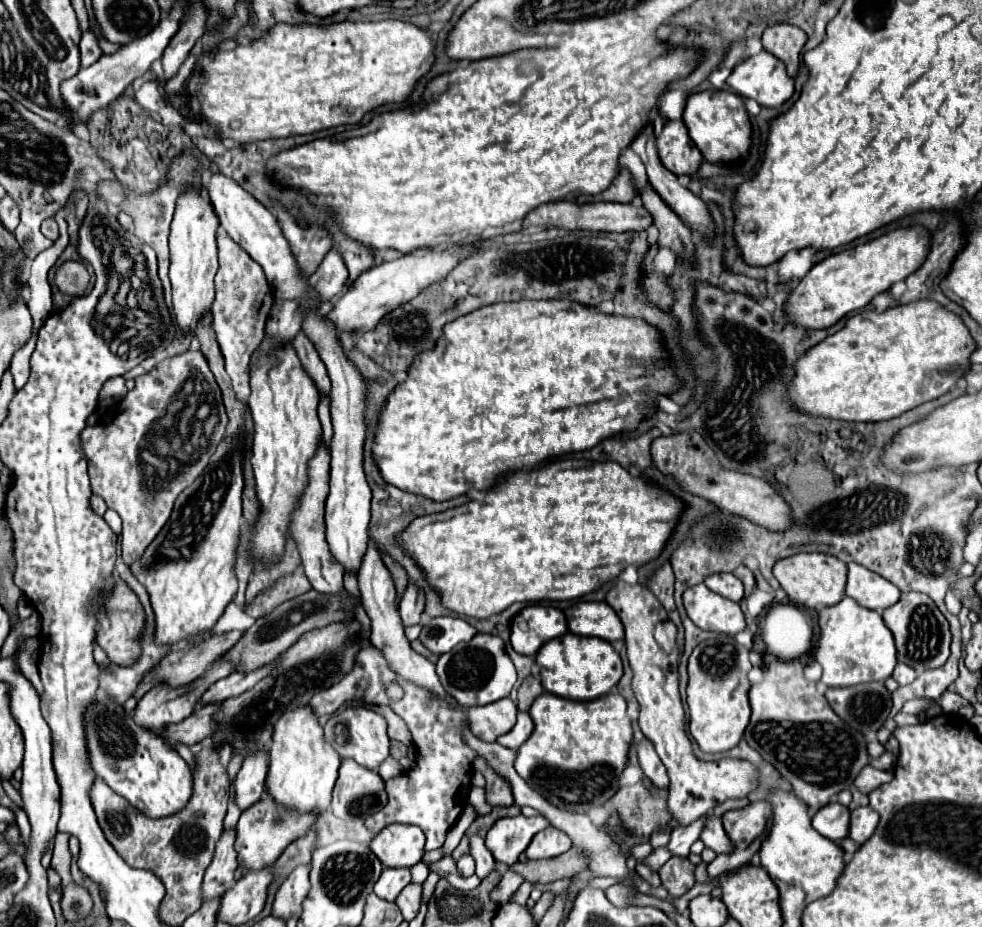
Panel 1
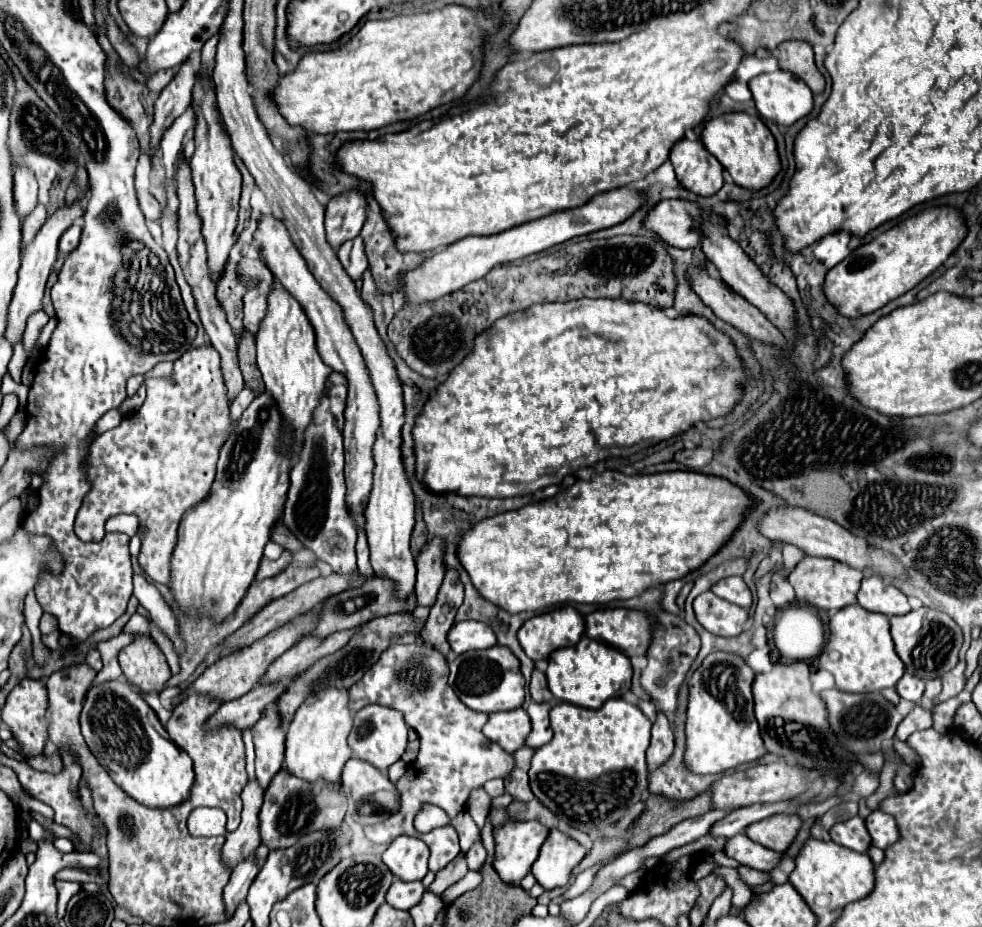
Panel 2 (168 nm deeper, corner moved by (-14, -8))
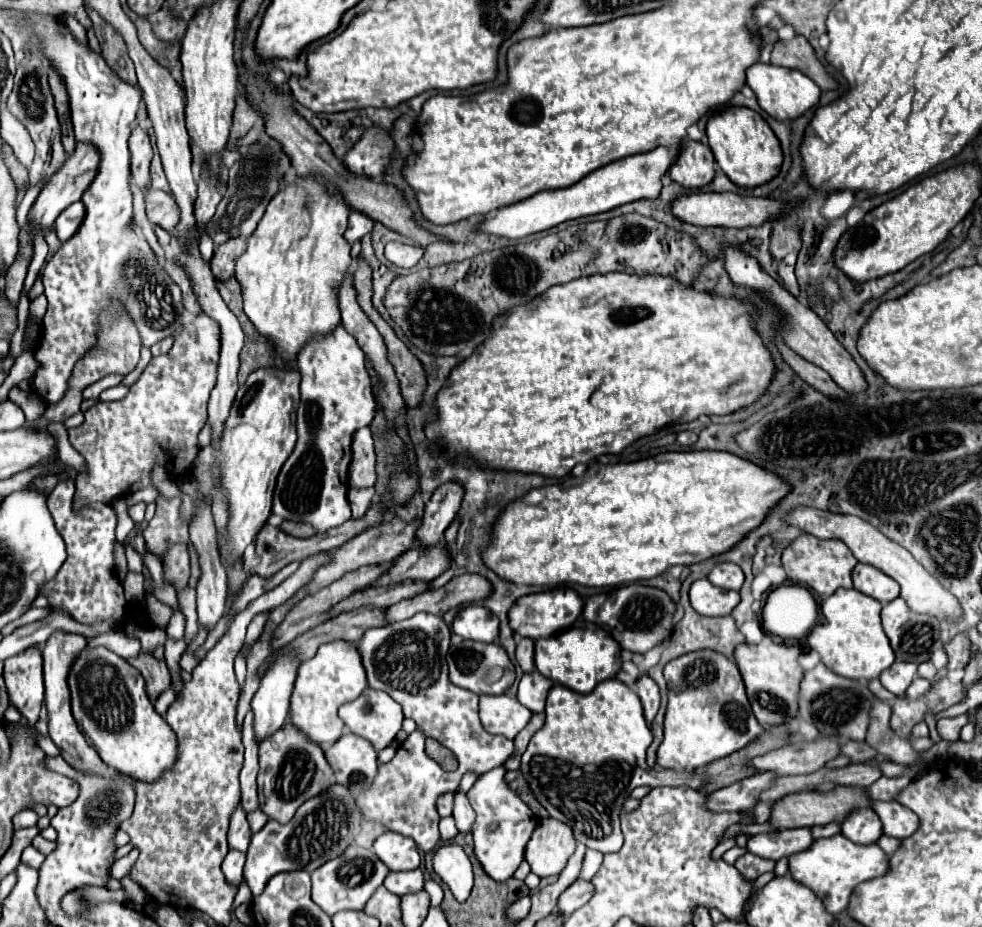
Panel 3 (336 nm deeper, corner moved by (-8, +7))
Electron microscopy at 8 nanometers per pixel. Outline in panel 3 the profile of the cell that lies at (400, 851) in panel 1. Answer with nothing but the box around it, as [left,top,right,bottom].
[374,832,420,870]

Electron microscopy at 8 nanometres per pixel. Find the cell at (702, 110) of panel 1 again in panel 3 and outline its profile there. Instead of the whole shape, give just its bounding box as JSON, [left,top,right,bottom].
[706,106,782,188]

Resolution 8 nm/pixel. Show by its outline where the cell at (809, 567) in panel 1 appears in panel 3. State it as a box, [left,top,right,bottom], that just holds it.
[782,534,858,594]

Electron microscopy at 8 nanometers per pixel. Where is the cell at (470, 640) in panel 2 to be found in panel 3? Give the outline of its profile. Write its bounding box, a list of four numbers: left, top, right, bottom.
[452,604,498,642]

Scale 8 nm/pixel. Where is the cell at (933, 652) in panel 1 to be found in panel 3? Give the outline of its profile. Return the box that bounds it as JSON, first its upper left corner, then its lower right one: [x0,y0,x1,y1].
[882,598,940,664]

